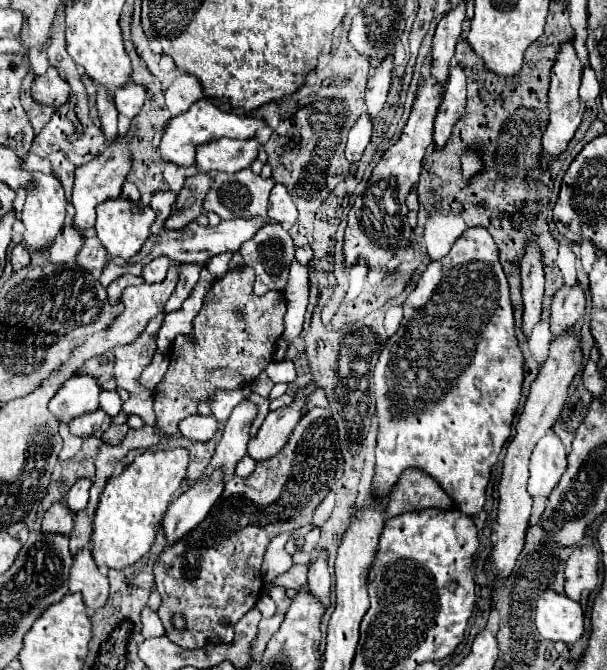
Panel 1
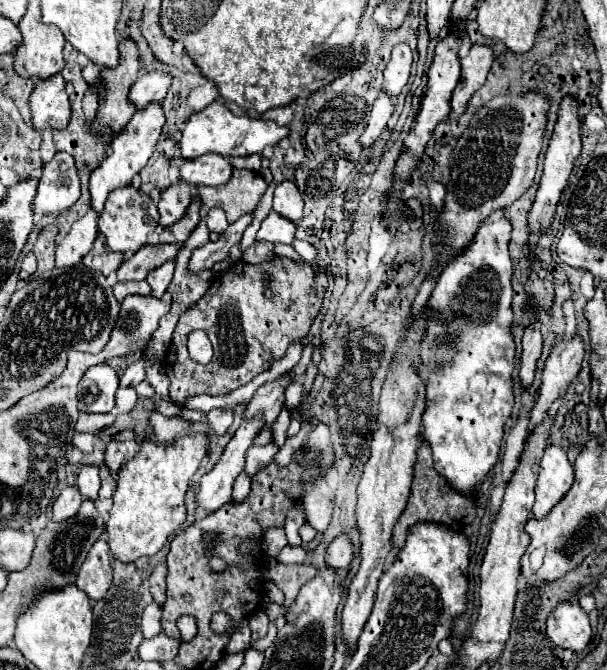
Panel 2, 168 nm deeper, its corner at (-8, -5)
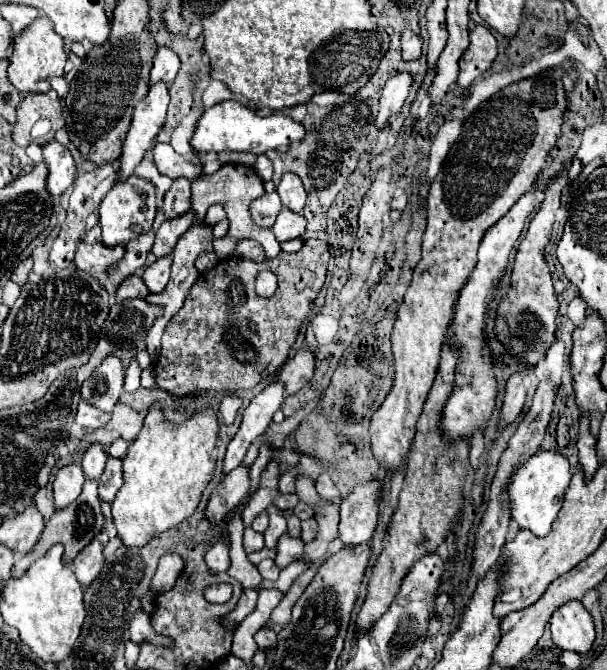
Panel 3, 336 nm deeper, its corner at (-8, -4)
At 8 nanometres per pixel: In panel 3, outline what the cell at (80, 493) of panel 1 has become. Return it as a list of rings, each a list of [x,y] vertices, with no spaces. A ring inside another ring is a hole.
[[[92,443],[86,453],[84,453],[84,459],[82,459],[82,469],[84,469],[84,475],[88,479],[100,479],[104,467],[106,467],[106,461],[108,461],[108,449],[100,443]]]

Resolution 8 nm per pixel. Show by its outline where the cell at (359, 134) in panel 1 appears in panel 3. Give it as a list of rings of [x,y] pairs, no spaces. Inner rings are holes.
[[[400,73],[400,75],[394,75],[382,89],[382,97],[380,97],[380,111],[378,111],[378,117],[376,117],[376,127],[380,129],[386,121],[394,119],[406,97],[408,97],[408,89],[412,85],[412,75],[410,73]]]

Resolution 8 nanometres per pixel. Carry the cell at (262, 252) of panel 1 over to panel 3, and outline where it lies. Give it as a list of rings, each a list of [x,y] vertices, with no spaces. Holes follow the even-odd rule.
[[[240,239],[240,241],[236,243],[234,255],[244,257],[244,259],[252,259],[252,261],[256,261],[256,263],[260,263],[260,261],[266,257],[262,245],[260,245],[258,241],[254,241],[254,239]]]

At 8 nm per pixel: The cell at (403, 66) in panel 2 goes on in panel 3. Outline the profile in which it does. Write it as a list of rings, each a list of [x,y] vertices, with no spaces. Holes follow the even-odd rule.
[[[410,29],[402,33],[402,59],[412,61],[422,55],[422,37]]]

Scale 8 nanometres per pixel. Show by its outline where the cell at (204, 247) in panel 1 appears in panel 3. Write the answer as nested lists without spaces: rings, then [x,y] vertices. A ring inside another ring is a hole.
[[[284,207],[272,229],[274,229],[274,235],[280,243],[290,241],[294,237],[300,237],[306,231],[306,219],[300,213],[294,213]]]

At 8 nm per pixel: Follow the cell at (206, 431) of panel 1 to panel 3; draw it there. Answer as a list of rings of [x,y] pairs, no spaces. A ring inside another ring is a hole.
[[[226,395],[226,397],[222,399],[222,403],[220,403],[220,413],[222,413],[222,419],[224,419],[226,425],[232,425],[232,421],[234,421],[234,417],[236,417],[236,413],[238,413],[240,407],[242,407],[242,399],[240,399],[240,397],[230,397],[230,395]]]

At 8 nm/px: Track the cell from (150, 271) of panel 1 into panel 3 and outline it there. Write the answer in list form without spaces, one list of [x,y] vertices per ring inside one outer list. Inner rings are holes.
[[[160,257],[158,261],[154,261],[144,269],[142,279],[150,293],[160,293],[166,287],[170,279],[170,263],[172,263],[172,257]]]

